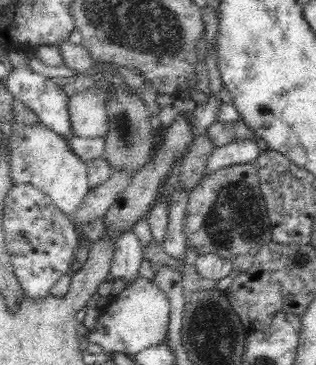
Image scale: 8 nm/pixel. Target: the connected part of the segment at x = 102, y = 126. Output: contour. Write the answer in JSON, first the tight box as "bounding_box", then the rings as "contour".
{"bounding_box":[68,90,109,137],"contour":[[[93,90],[76,92],[69,96],[68,111],[76,136],[103,137],[109,130],[105,100]]]}

